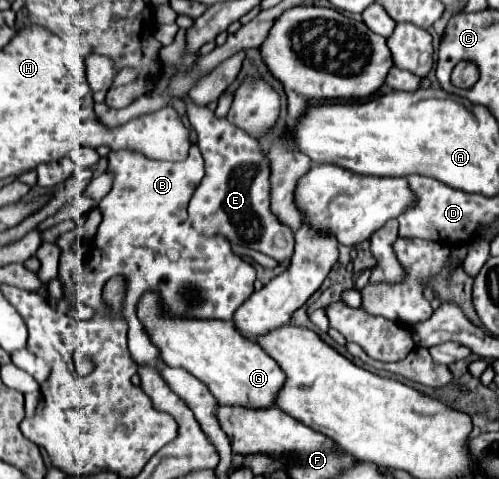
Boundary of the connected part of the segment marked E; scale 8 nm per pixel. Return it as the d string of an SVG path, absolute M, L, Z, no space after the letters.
M189 94L183 96L183 102L205 158L205 178L189 202L191 224L201 230L201 234L221 234L229 242L263 252L277 262L291 258L295 246L293 230L283 226L279 218L271 214L271 166L269 158L261 150L261 144L229 124L227 118L217 120L209 108L195 104Z

